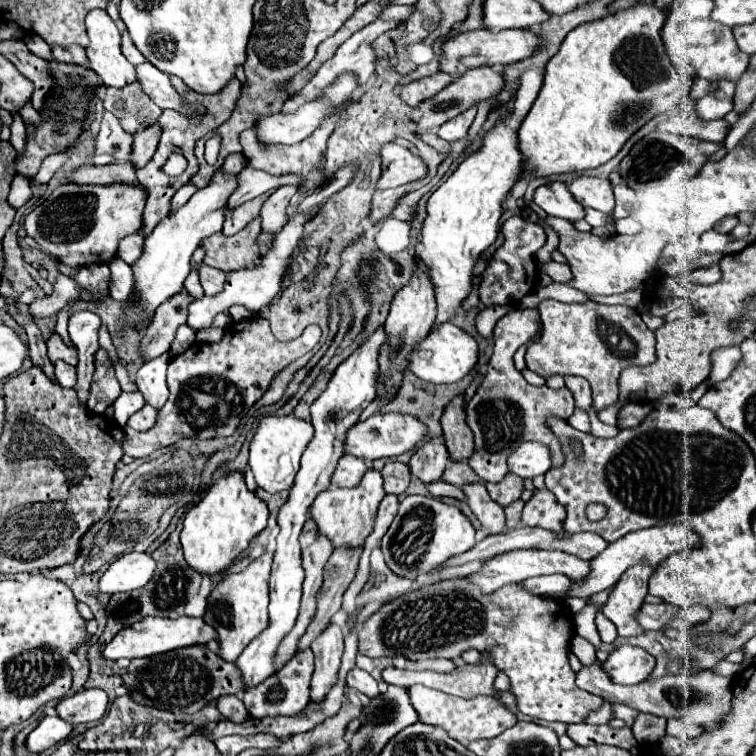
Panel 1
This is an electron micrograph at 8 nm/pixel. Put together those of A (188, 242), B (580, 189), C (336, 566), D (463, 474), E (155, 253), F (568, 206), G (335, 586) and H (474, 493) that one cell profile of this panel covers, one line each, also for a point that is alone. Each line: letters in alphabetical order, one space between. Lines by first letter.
A E
B
C G
D
F
H

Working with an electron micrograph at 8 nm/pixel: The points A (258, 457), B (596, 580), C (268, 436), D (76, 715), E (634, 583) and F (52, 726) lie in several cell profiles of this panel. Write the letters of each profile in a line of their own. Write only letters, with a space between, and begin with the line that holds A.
A C
B
D
E
F

